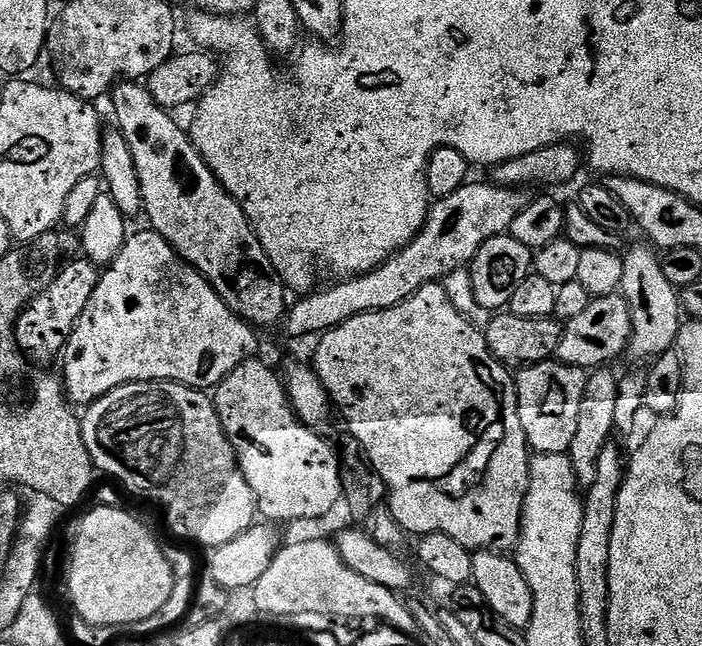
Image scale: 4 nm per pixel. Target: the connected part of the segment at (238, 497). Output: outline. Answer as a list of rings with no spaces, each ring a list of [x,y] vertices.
[[[143,380],[137,384],[127,384],[110,390],[110,394],[87,405],[85,412],[88,413],[83,413],[80,433],[84,435],[86,450],[90,454],[93,465],[99,471],[101,468],[106,475],[121,480],[134,495],[145,496],[148,500],[157,500],[168,511],[168,524],[178,535],[185,536],[186,539],[193,540],[196,544],[205,544],[205,549],[211,550],[238,538],[238,534],[242,534],[257,523],[256,499],[238,466],[236,452],[233,451],[232,444],[228,441],[228,435],[224,433],[224,427],[216,413],[213,397],[207,391],[199,388],[187,388],[185,384],[175,384],[169,380]]]

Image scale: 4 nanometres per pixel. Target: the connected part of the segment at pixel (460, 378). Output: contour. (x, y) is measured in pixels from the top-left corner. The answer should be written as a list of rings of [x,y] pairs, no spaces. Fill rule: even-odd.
[[[443,283],[427,284],[417,290],[406,302],[390,306],[386,310],[358,314],[337,328],[323,333],[316,348],[314,371],[322,386],[328,392],[338,416],[348,423],[347,435],[358,441],[360,451],[366,457],[372,469],[380,475],[386,489],[387,511],[403,528],[405,533],[419,538],[426,534],[450,534],[450,538],[462,542],[462,546],[473,550],[491,550],[501,554],[515,549],[520,540],[520,511],[524,508],[524,499],[528,489],[528,461],[530,449],[526,430],[522,430],[522,418],[518,418],[518,394],[513,373],[500,361],[494,359],[488,349],[483,331],[468,320],[450,302],[450,294]]]

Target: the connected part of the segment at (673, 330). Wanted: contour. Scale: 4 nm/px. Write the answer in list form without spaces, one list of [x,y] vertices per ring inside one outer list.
[[[652,246],[632,248],[623,253],[622,282],[620,292],[630,306],[632,337],[628,340],[627,355],[636,360],[651,362],[664,352],[673,351],[679,341],[682,327],[682,296],[676,287],[662,274],[661,257]]]

